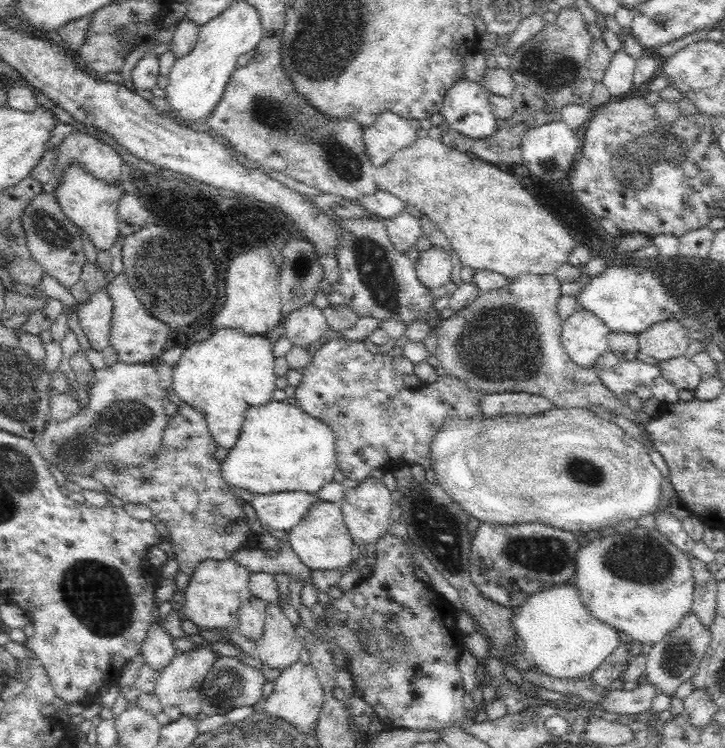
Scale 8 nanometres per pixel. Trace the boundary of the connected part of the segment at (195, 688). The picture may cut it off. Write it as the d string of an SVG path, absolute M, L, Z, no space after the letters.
M204 643L204 647L203 644L198 645L198 649L174 655L174 658L159 671L155 693L159 698L164 714L170 720L174 722L181 716L194 719L201 712L201 684L217 657L215 651L206 649Z

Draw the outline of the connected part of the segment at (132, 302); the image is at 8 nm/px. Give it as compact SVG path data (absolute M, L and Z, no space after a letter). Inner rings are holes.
M120 274L114 276L106 291L112 300L111 336L109 345L116 350L118 362L126 364L152 364L172 342L172 333L158 321L146 313L146 306L138 301L130 287L128 278Z

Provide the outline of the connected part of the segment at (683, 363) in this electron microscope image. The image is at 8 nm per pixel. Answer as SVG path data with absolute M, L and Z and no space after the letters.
M678 356L659 363L661 375L676 388L693 390L700 382L701 370L690 358Z

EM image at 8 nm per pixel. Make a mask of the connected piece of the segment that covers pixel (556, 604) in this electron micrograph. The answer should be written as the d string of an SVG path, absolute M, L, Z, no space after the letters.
M575 578L531 592L523 603L512 608L510 622L531 666L546 676L564 680L591 676L621 643L620 634L614 627L586 610Z

